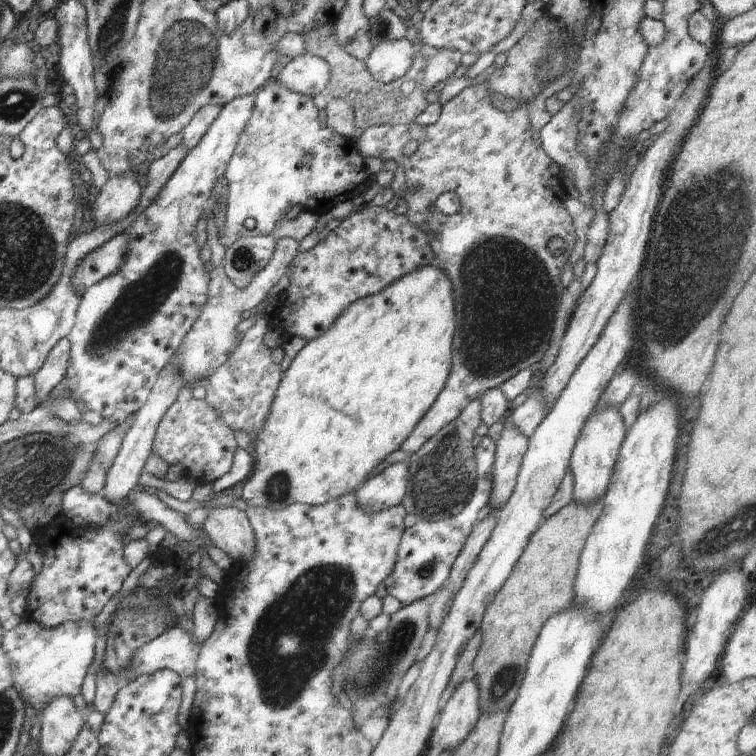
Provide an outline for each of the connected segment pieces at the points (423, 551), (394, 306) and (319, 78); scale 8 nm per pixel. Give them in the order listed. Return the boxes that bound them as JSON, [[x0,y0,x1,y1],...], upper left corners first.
[[384,436,497,605],[242,262,454,510],[274,52,331,97]]

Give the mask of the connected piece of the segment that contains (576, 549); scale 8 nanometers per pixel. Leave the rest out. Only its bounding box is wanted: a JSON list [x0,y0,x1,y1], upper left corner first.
[472,499,604,714]

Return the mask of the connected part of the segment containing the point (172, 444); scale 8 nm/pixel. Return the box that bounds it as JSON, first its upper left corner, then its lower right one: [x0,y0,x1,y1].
[151,386,238,484]

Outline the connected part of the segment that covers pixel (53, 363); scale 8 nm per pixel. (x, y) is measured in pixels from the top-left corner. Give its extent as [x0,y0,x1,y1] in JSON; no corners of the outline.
[33,337,70,408]

